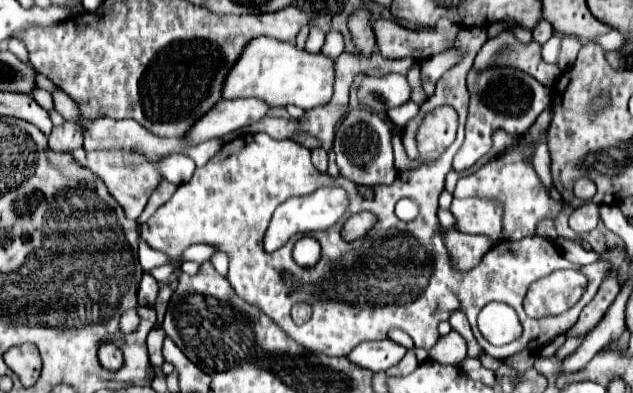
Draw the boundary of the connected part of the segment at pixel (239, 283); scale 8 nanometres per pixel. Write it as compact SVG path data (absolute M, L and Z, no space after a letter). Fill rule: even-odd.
M462 28L456 44L452 48L464 48L468 50L468 58L462 60L462 64L456 64L450 68L436 84L436 92L430 100L426 100L420 106L420 112L416 118L412 118L402 132L402 142L408 150L410 158L418 158L420 152L416 148L416 132L422 124L424 116L438 108L438 106L452 106L458 112L458 136L454 144L442 152L442 156L434 162L422 164L414 170L404 170L396 176L396 180L390 186L376 186L374 200L366 200L358 194L358 184L344 178L344 176L330 176L328 172L318 172L310 162L310 150L302 148L300 144L294 144L290 140L274 140L268 134L246 134L242 138L236 138L202 168L196 168L194 176L180 184L178 190L172 194L172 198L160 206L146 224L140 226L140 236L148 242L150 248L164 252L176 268L182 264L182 254L192 244L212 244L220 252L226 252L230 258L230 270L228 270L228 282L232 284L234 292L258 306L262 312L266 312L290 338L294 338L298 344L308 348L310 352L322 352L326 356L346 356L356 344L364 340L382 340L386 338L386 332L390 328L402 328L412 340L416 348L430 350L438 340L438 324L450 320L452 312L462 310L472 326L472 332L482 346L486 354L498 360L506 360L512 354L522 352L524 348L538 354L554 336L564 334L572 324L578 320L580 310L594 298L600 284L606 280L610 272L610 262L594 262L590 266L578 266L568 262L558 244L554 240L542 238L542 236L530 236L524 240L500 240L496 242L488 254L480 260L480 266L472 268L470 272L454 270L444 236L440 232L438 222L438 196L444 190L444 178L452 170L452 160L456 152L462 148L465 137L466 112L468 112L468 90L466 90L466 74L474 62L474 56L478 54L478 48L488 40L484 28ZM326 184L338 184L344 186L344 190L350 196L350 216L358 212L372 212L376 214L378 222L374 230L362 238L366 240L368 248L364 254L358 254L354 248L356 242L346 242L340 236L340 230L344 226L336 224L334 228L326 232L312 232L318 242L328 242L322 246L322 250L340 250L340 262L330 262L328 258L320 258L318 264L310 268L302 268L292 258L292 246L296 242L296 236L288 240L286 246L280 250L268 254L262 246L264 232L270 224L272 212L288 200L290 196L304 196L320 186ZM400 198L412 198L420 204L420 214L412 222L400 222L394 216L394 204ZM374 238L400 238L400 248L394 252L382 250L382 242L374 246ZM560 268L574 268L588 276L588 288L584 296L580 298L574 308L560 314L558 318L528 318L522 310L522 300L526 296L528 286L548 276L554 270ZM388 270L400 270L400 282L382 282L382 276ZM492 300L510 304L522 322L522 336L516 342L510 342L506 346L492 346L482 338L482 334L476 328L476 316L478 312ZM306 302L312 306L312 318L298 326L294 324L290 310L294 304Z

